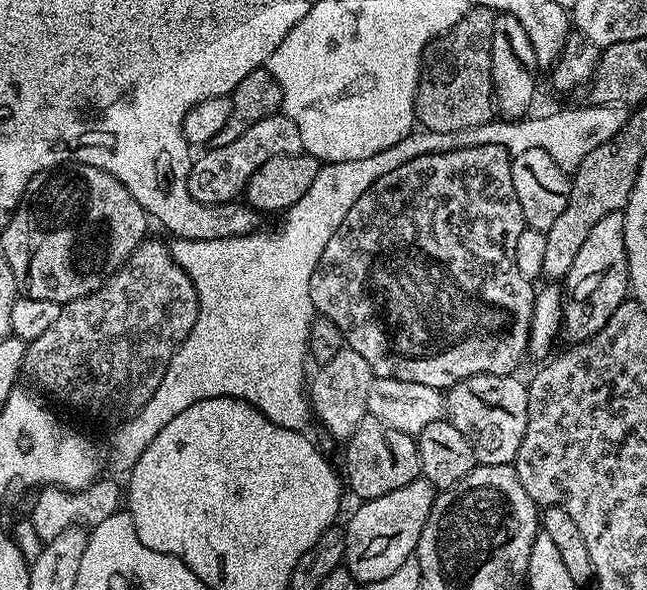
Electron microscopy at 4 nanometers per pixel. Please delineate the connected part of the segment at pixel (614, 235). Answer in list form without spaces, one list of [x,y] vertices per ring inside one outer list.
[[[611,212],[594,222],[586,242],[582,242],[578,254],[574,254],[574,266],[564,275],[560,301],[563,339],[568,339],[569,345],[589,340],[629,296],[624,218],[620,212]]]

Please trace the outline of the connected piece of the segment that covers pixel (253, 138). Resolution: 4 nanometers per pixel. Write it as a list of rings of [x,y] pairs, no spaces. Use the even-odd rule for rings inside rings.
[[[277,114],[270,118],[262,118],[262,122],[254,122],[250,130],[238,134],[238,138],[224,142],[221,148],[209,147],[193,159],[188,175],[188,189],[194,198],[203,204],[230,204],[243,193],[250,182],[254,170],[262,166],[262,162],[270,162],[270,158],[279,156],[298,156],[304,152],[302,134],[298,134],[298,126],[290,122],[290,118]]]

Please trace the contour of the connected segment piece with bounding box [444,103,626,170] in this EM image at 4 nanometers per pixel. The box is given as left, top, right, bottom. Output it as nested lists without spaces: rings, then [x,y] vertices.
[[[589,103],[588,108],[564,108],[561,112],[552,112],[549,116],[529,118],[493,118],[490,123],[482,126],[470,126],[466,130],[454,130],[454,146],[444,146],[444,152],[469,148],[470,146],[486,146],[497,144],[508,151],[509,156],[522,154],[522,150],[546,150],[554,162],[565,170],[574,170],[602,142],[614,138],[620,132],[626,119],[623,107],[606,104]]]

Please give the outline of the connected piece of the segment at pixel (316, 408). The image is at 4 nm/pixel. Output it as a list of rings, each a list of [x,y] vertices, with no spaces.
[[[345,346],[338,354],[334,354],[334,358],[330,358],[330,362],[319,365],[315,370],[316,377],[310,380],[311,411],[315,419],[316,416],[320,419],[327,435],[340,442],[347,441],[358,422],[362,422],[362,418],[368,415],[368,395],[374,379],[370,366],[362,354]]]

